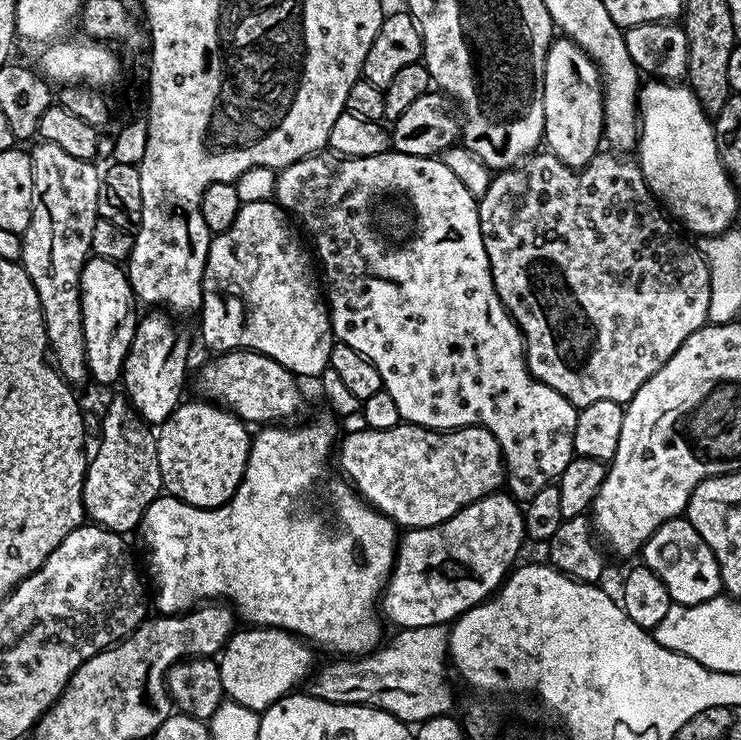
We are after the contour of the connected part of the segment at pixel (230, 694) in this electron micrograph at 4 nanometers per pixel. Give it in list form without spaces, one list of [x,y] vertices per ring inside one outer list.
[[[244,626],[241,632],[240,629],[233,631],[232,637],[228,639],[228,643],[224,645],[218,656],[225,697],[255,712],[263,712],[274,702],[278,702],[293,690],[299,689],[300,683],[304,679],[304,683],[309,679],[310,673],[313,671],[311,651],[313,652],[313,649],[299,636],[281,628]]]

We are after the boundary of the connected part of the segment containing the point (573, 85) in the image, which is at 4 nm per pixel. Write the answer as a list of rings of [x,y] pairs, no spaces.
[[[556,38],[548,48],[542,106],[544,107],[543,143],[547,151],[566,166],[577,170],[584,168],[601,151],[604,140],[604,85],[600,82],[600,70],[596,67],[596,63],[573,40]]]

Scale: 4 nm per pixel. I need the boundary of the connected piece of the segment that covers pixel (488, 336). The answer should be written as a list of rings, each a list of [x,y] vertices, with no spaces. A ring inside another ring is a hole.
[[[325,150],[323,152],[317,152],[315,156],[307,156],[298,162],[294,162],[290,166],[279,169],[276,174],[276,195],[274,199],[285,212],[295,217],[297,221],[300,219],[301,222],[304,223],[305,229],[303,228],[303,231],[305,233],[308,231],[310,235],[316,236],[316,252],[314,248],[314,256],[318,261],[318,268],[322,273],[323,283],[326,285],[326,303],[328,305],[328,317],[332,323],[333,337],[335,337],[339,343],[350,346],[350,350],[358,350],[358,354],[365,356],[365,358],[376,367],[384,383],[383,391],[388,392],[390,398],[394,398],[394,403],[398,406],[398,414],[403,423],[417,424],[423,428],[435,428],[437,430],[451,430],[454,428],[485,428],[486,430],[490,430],[490,434],[494,434],[494,438],[498,438],[498,446],[504,455],[507,491],[511,493],[517,501],[527,502],[532,500],[534,494],[543,492],[549,487],[547,485],[548,483],[551,485],[553,482],[559,481],[562,470],[566,470],[566,466],[570,466],[572,457],[576,455],[576,451],[574,450],[574,426],[576,425],[576,413],[578,409],[566,398],[562,398],[562,394],[558,394],[558,390],[550,390],[550,386],[543,384],[543,382],[534,375],[533,369],[528,363],[528,358],[524,355],[524,336],[520,333],[519,326],[512,321],[511,314],[504,308],[504,303],[498,298],[496,287],[492,281],[490,262],[486,258],[486,246],[482,238],[482,230],[480,229],[480,205],[477,197],[472,196],[470,190],[466,190],[466,186],[462,186],[462,182],[458,182],[458,178],[446,167],[443,159],[435,156],[411,156],[410,154],[402,154],[401,152],[393,152],[391,150],[383,152],[382,154],[374,154],[374,158],[350,158],[349,156],[338,156],[331,150]]]

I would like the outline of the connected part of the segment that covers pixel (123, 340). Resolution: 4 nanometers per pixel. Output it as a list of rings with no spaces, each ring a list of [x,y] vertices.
[[[92,256],[80,271],[80,309],[82,310],[82,330],[86,342],[86,358],[88,359],[88,375],[100,384],[112,384],[121,379],[126,362],[126,354],[130,350],[130,342],[134,342],[138,323],[138,301],[128,281],[128,273],[120,264],[110,262],[106,258]]]

